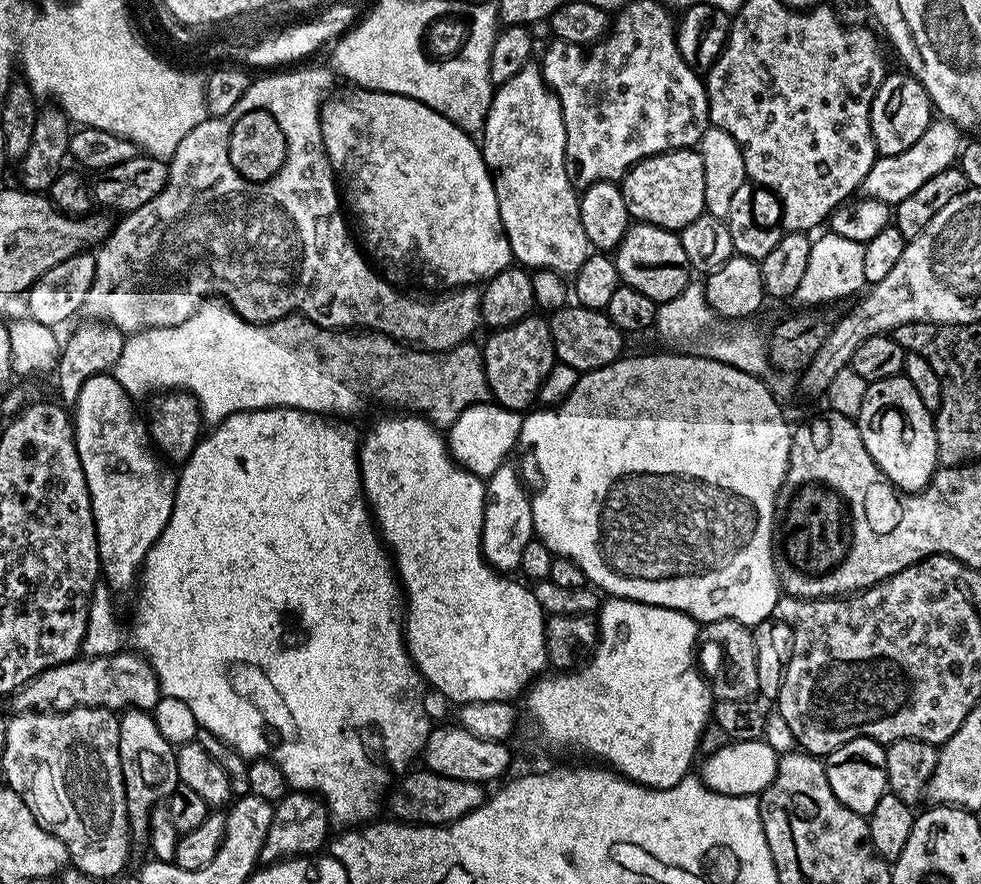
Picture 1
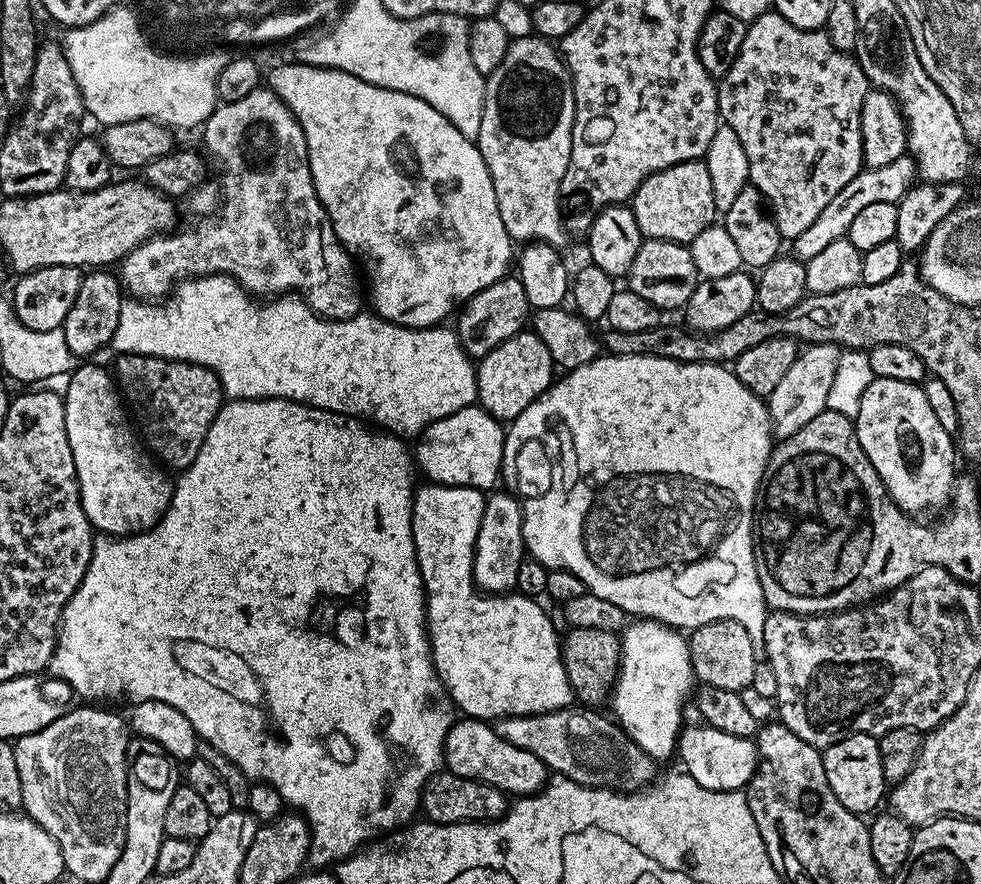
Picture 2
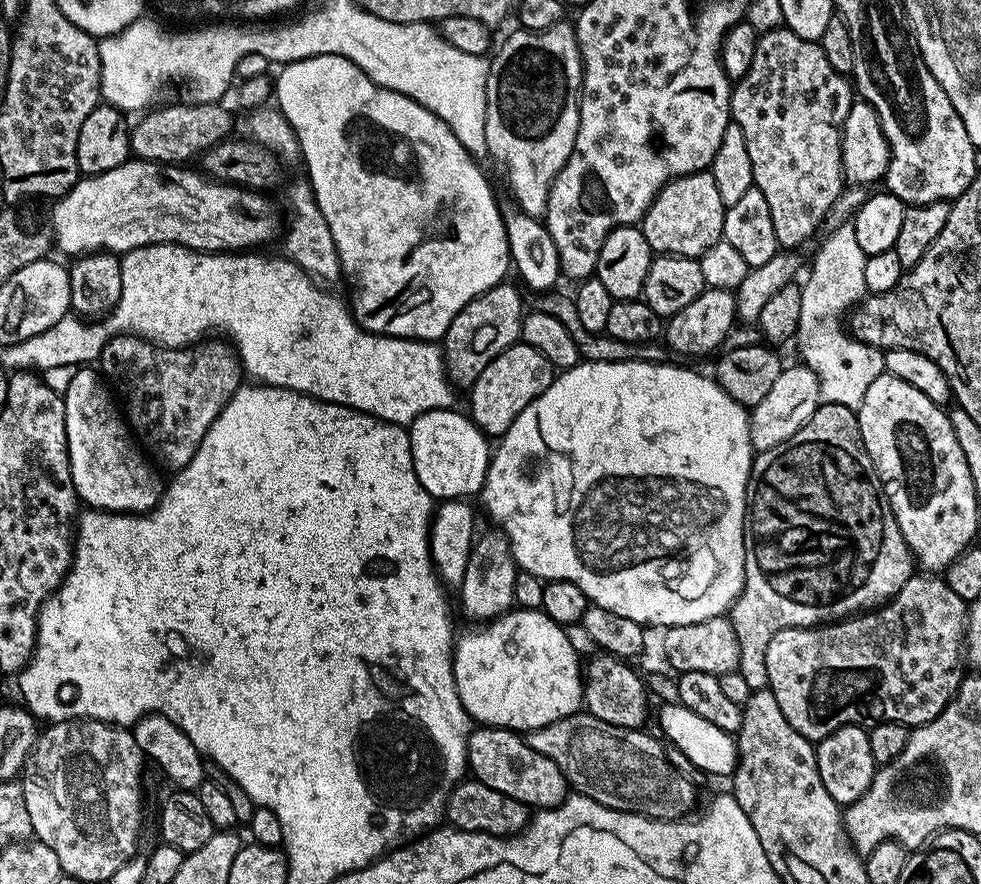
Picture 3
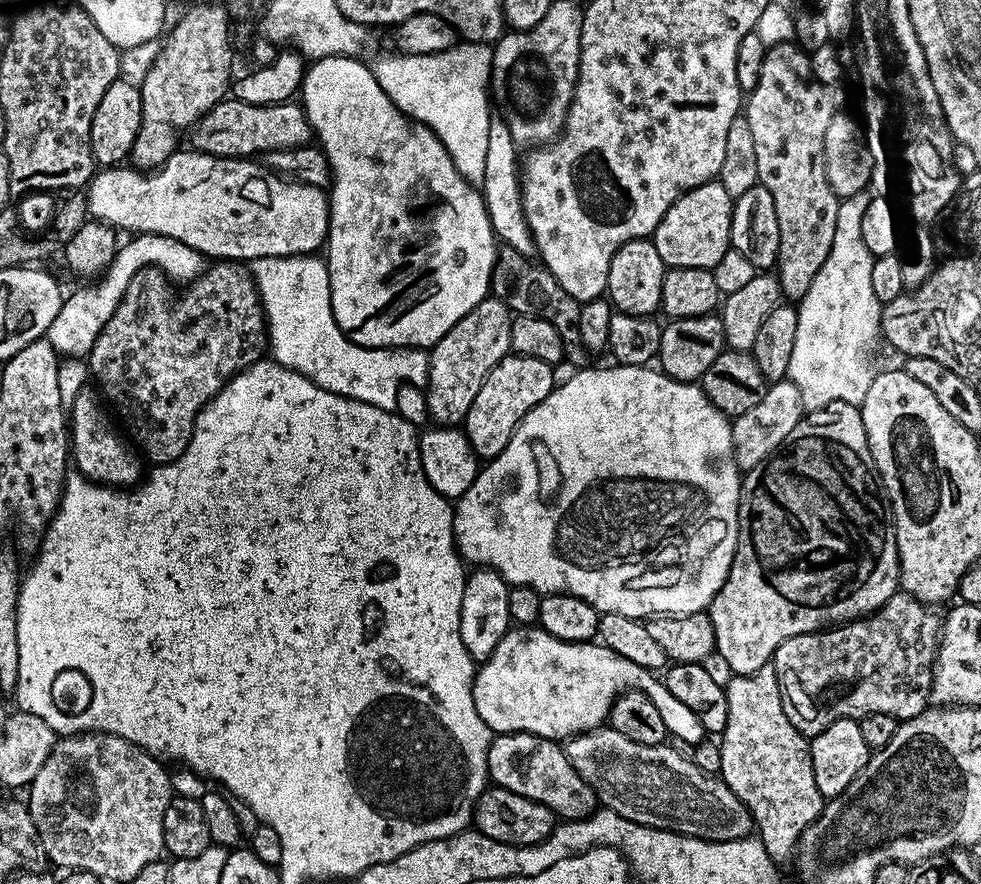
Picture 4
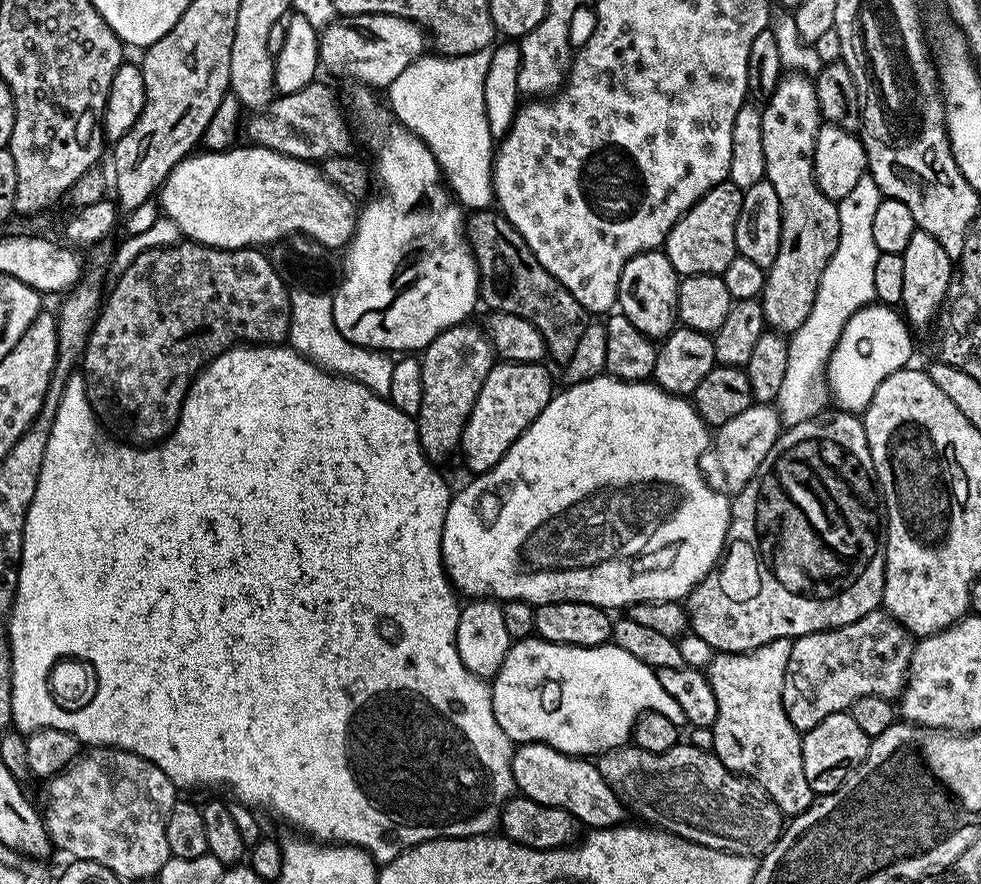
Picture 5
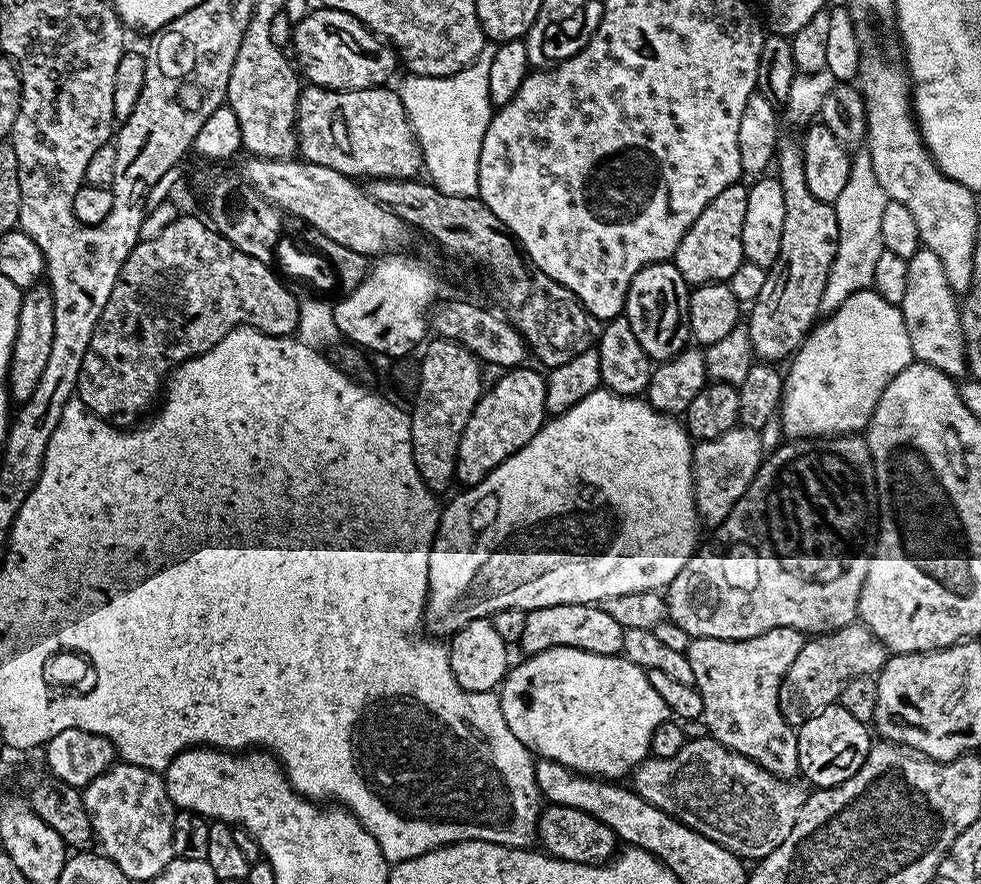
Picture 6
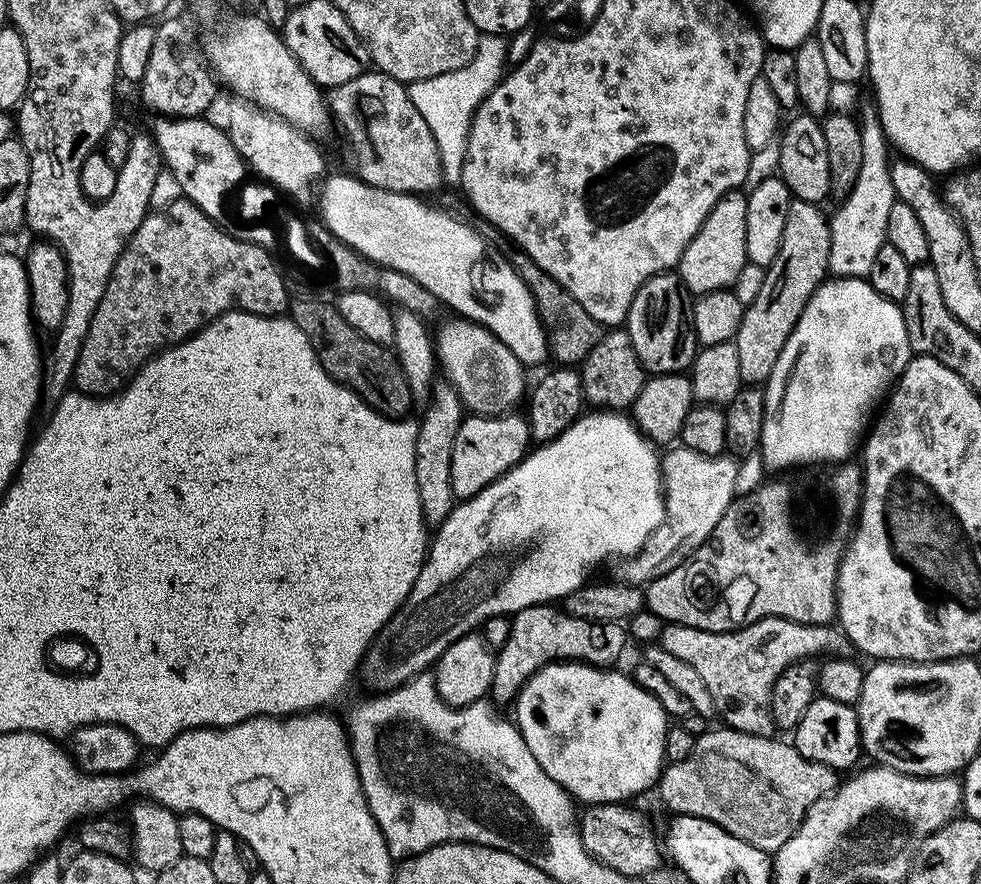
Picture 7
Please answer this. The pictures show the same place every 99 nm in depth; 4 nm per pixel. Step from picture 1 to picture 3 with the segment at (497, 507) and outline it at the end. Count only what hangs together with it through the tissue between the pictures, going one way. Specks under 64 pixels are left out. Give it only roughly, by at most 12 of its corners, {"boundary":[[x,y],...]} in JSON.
{"boundary":[[499,530],[475,537],[458,586],[464,612],[491,622],[514,604],[518,571]]}

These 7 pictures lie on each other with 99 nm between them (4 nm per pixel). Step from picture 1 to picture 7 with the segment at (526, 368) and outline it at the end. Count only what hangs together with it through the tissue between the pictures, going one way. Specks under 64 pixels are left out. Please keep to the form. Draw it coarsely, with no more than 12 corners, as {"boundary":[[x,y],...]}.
{"boundary":[[468,414],[450,462],[468,500],[524,459],[523,415]]}

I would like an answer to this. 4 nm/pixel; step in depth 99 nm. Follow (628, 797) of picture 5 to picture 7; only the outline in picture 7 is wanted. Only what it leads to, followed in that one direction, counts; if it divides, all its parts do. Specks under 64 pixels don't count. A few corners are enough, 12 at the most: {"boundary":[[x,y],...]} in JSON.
{"boundary":[[727,726],[658,781],[669,813],[774,854],[837,773]]}

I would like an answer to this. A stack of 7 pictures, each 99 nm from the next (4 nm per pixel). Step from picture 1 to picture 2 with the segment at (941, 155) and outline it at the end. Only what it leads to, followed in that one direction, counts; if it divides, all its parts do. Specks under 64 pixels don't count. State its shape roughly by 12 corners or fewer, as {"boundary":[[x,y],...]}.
{"boundary":[[908,154],[864,168],[791,241],[807,262],[845,239],[865,206],[899,204],[917,176]]}

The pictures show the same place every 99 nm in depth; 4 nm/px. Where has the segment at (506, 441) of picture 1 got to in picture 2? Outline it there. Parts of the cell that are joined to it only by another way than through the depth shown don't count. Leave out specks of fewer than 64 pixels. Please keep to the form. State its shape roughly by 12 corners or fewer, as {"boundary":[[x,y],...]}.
{"boundary":[[478,404],[414,448],[431,483],[491,491],[505,427]]}

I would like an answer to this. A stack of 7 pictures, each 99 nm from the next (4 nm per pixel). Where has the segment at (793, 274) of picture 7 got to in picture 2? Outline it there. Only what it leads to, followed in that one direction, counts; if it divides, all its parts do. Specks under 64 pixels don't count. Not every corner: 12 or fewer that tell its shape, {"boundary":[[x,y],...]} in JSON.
{"boundary":[[751,21],[716,85],[795,238],[864,168],[870,85],[827,32]]}

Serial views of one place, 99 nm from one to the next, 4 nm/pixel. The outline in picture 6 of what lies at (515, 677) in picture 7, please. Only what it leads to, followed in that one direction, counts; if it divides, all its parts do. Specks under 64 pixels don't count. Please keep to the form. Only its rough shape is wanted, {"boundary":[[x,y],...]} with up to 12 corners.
{"boundary":[[599,603],[526,611],[519,651],[623,653],[624,628]]}

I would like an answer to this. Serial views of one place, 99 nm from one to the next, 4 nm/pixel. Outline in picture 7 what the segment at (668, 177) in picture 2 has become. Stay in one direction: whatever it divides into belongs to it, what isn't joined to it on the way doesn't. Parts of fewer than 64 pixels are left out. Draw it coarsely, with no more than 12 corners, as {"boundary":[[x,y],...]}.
{"boundary":[[743,191],[706,214],[678,265],[704,296],[735,285],[746,254]]}

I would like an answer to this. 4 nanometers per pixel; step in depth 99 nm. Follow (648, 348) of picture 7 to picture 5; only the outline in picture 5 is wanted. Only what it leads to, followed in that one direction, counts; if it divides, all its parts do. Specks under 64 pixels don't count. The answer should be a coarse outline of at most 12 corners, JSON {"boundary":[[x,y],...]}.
{"boundary":[[662,250],[626,262],[619,311],[642,334],[678,327],[681,277]]}

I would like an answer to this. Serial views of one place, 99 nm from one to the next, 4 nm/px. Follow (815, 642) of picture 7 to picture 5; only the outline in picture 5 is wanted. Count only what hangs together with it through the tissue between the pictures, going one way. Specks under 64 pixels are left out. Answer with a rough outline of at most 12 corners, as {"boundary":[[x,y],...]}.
{"boundary":[[792,640],[716,652],[711,751],[788,818],[814,799],[784,709]]}

